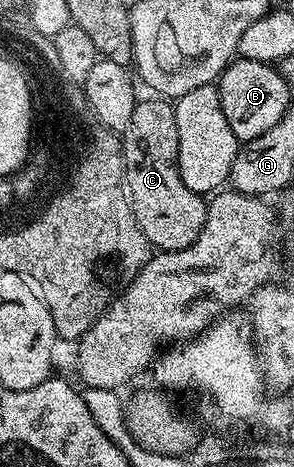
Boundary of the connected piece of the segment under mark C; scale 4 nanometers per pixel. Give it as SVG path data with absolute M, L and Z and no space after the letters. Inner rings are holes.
M148 96L148 99L137 101L134 116L130 116L130 124L122 132L122 161L128 199L132 201L132 211L138 220L138 228L146 236L146 240L157 251L185 250L194 240L198 240L198 232L206 224L208 215L207 201L201 195L190 192L186 184L182 184L180 169L176 167L178 160L178 111L171 101L159 96Z

